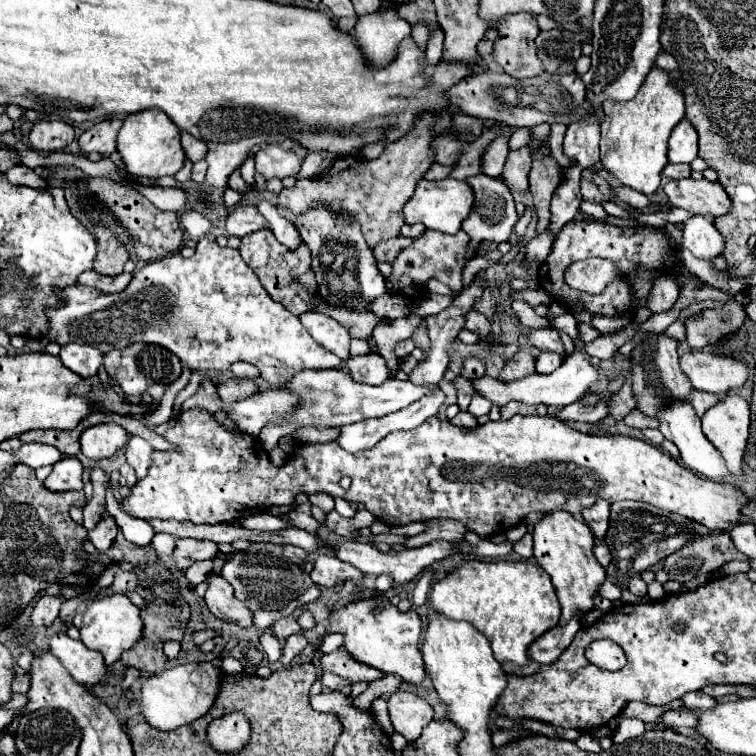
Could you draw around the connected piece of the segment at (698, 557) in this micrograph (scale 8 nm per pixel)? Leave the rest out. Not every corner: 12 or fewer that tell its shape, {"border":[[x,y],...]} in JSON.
{"border":[[727,532],[697,536],[663,562],[669,580],[745,560]]}

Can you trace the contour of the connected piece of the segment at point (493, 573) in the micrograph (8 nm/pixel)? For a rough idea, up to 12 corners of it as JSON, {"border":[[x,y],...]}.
{"border":[[463,562],[431,610],[467,620],[527,664],[561,606],[531,562]]}

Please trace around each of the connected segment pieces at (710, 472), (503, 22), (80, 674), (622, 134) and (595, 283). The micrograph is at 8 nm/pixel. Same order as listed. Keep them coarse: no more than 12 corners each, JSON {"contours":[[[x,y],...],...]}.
{"contours":[[[689,400],[657,412],[681,460],[709,480],[729,476]],[[533,14],[501,18],[493,58],[509,76],[545,72]],[[55,634],[49,650],[83,686],[107,674],[103,656]],[[659,66],[633,100],[605,100],[601,162],[645,196],[685,116]],[[601,258],[573,262],[565,282],[599,294],[615,280],[613,262]]]}

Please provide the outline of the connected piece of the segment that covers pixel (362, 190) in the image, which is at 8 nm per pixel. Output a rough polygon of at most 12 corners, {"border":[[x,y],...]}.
{"border":[[431,114],[377,160],[339,158],[278,205],[347,210],[369,248],[399,236],[433,164]]}

